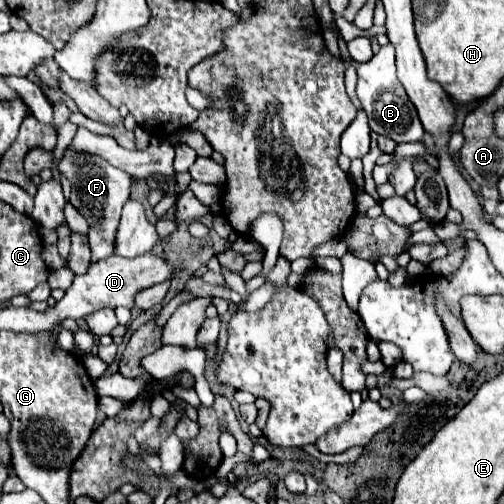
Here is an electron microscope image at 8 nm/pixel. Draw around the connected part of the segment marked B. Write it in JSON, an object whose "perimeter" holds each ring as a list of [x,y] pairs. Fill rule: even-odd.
{"perimeter":[[[385,45],[379,49],[379,53],[373,55],[371,61],[360,63],[352,60],[351,64],[359,73],[359,83],[357,83],[357,97],[369,117],[369,127],[379,133],[385,135],[389,139],[393,139],[395,143],[413,143],[413,141],[421,141],[425,135],[425,129],[417,117],[417,111],[413,109],[413,103],[409,101],[409,97],[405,97],[405,91],[397,79],[395,73],[395,49],[393,45]]]}

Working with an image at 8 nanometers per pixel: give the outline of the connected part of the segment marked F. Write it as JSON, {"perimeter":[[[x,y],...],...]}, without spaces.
{"perimeter":[[[65,151],[65,157],[61,159],[59,171],[67,175],[73,187],[71,205],[79,209],[81,215],[85,215],[89,223],[89,247],[91,247],[91,263],[105,259],[115,253],[115,235],[119,227],[119,217],[125,201],[129,199],[129,187],[131,187],[131,175],[109,165],[101,157],[93,157],[89,153],[69,153]]]}

